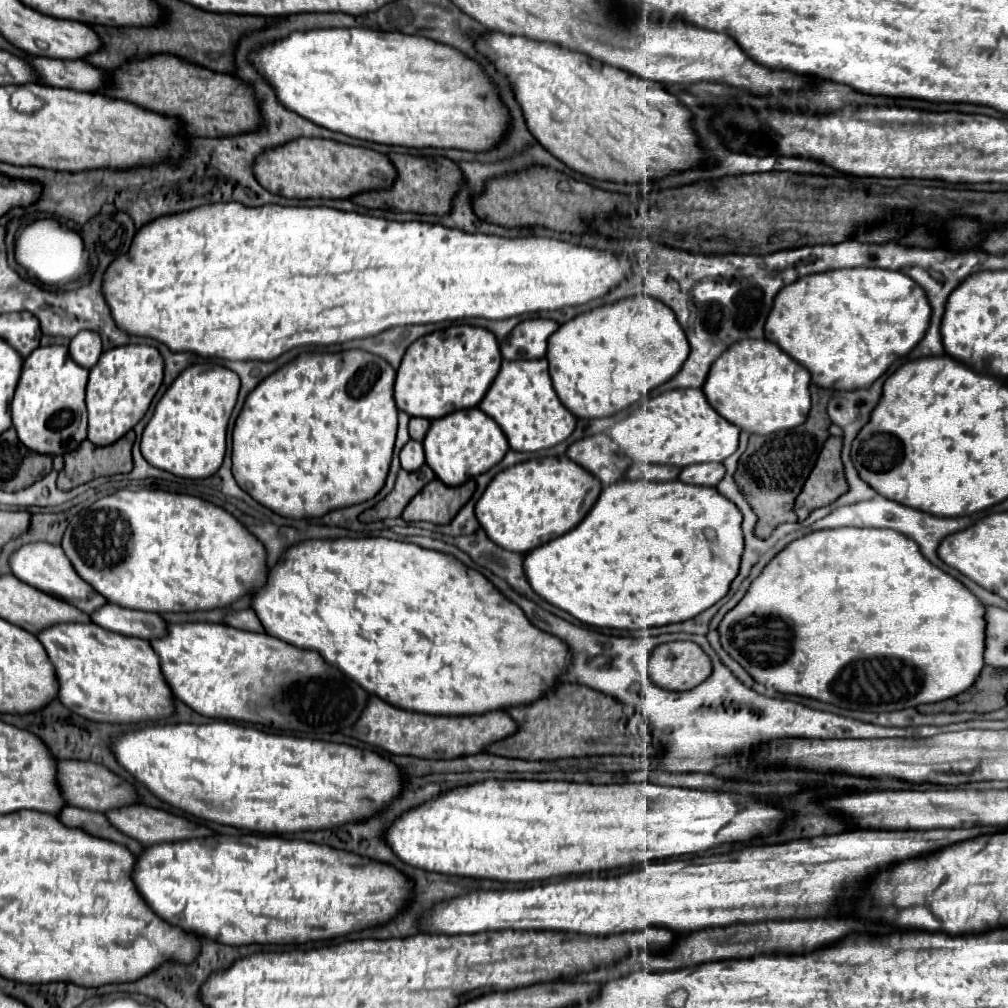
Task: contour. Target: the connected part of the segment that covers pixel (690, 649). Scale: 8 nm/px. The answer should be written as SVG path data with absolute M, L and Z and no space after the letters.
M694 642L660 644L648 658L654 684L668 690L690 690L712 674L708 654Z

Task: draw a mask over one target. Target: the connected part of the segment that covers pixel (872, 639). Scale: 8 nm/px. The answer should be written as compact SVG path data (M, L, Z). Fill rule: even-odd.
M834 528L806 534L778 552L770 564L762 570L762 574L750 584L746 596L738 602L732 612L724 616L718 626L720 642L724 650L742 666L746 672L760 684L770 690L782 694L798 694L806 698L816 698L840 708L864 710L864 712L894 712L904 708L914 708L920 704L942 702L960 692L968 690L980 670L984 668L984 650L986 650L986 620L984 620L984 604L954 576L946 574L932 562L928 562L914 540L906 538L888 528Z

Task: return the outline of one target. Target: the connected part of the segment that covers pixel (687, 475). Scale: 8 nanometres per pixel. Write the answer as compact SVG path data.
M706 462L706 464L692 464L682 468L678 480L686 484L700 484L700 486L716 486L726 474L724 464L720 462Z

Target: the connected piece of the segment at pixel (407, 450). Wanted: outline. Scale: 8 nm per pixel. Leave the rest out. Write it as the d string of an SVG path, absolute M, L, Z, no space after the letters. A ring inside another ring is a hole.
M410 440L402 448L402 452L400 452L400 462L402 462L402 468L408 470L408 472L418 470L424 464L424 448L422 448L422 442Z

